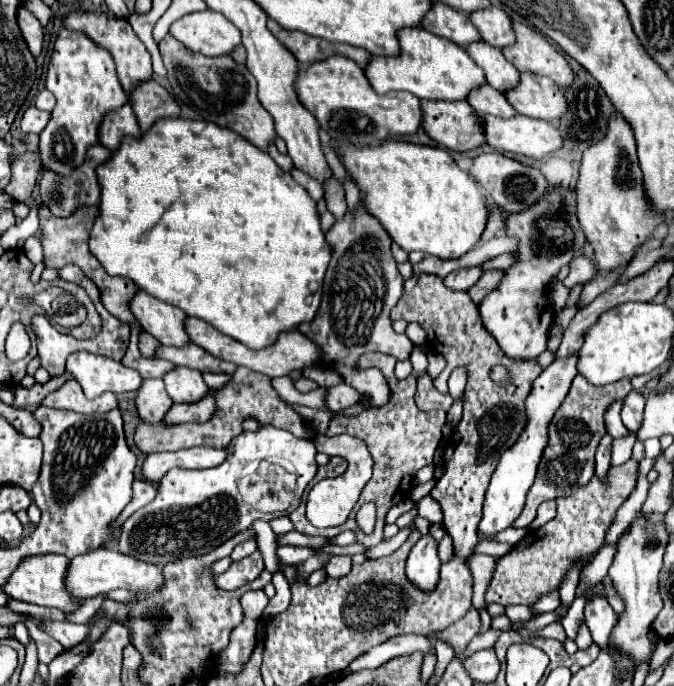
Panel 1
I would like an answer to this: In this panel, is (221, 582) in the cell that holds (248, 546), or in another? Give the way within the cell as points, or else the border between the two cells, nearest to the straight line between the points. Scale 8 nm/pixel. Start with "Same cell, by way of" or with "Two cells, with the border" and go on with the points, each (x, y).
Two cells, with the border (234, 561), (243, 560), (244, 558), (247, 558), (248, 556), (250, 556), (250, 554), (253, 554), (257, 549)

